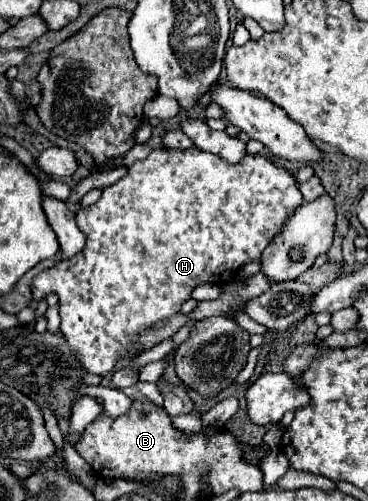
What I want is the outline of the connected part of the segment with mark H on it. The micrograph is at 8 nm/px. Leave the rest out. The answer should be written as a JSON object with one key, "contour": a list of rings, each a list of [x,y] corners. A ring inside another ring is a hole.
{"contour":[[[195,146],[187,148],[187,150],[171,150],[171,148],[159,148],[153,150],[145,160],[135,162],[129,166],[125,178],[117,180],[115,184],[103,188],[101,198],[83,210],[77,210],[77,226],[79,230],[87,236],[87,244],[83,248],[83,252],[75,254],[69,260],[63,260],[47,270],[43,270],[35,280],[33,280],[33,300],[41,300],[45,298],[49,292],[57,292],[59,296],[59,316],[61,316],[61,332],[67,340],[67,344],[75,350],[79,362],[85,366],[87,372],[97,374],[97,376],[105,376],[111,372],[111,368],[115,366],[115,362],[123,360],[123,358],[135,358],[135,342],[137,336],[151,328],[153,324],[157,324],[159,320],[167,320],[173,314],[177,314],[181,310],[181,304],[185,300],[191,298],[191,290],[197,284],[203,282],[229,282],[229,276],[233,276],[243,264],[259,260],[263,248],[283,230],[285,220],[299,208],[301,204],[301,192],[299,192],[299,184],[295,182],[295,178],[283,170],[273,166],[267,158],[263,156],[251,156],[247,154],[243,162],[239,164],[227,164],[225,160],[219,160],[219,156],[211,156],[209,152],[203,152]]]}

